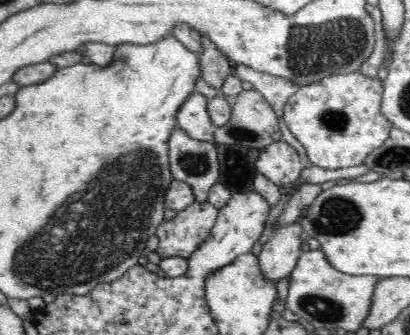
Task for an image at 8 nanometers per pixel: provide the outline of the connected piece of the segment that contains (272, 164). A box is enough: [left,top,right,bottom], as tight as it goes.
[255,138,303,189]

